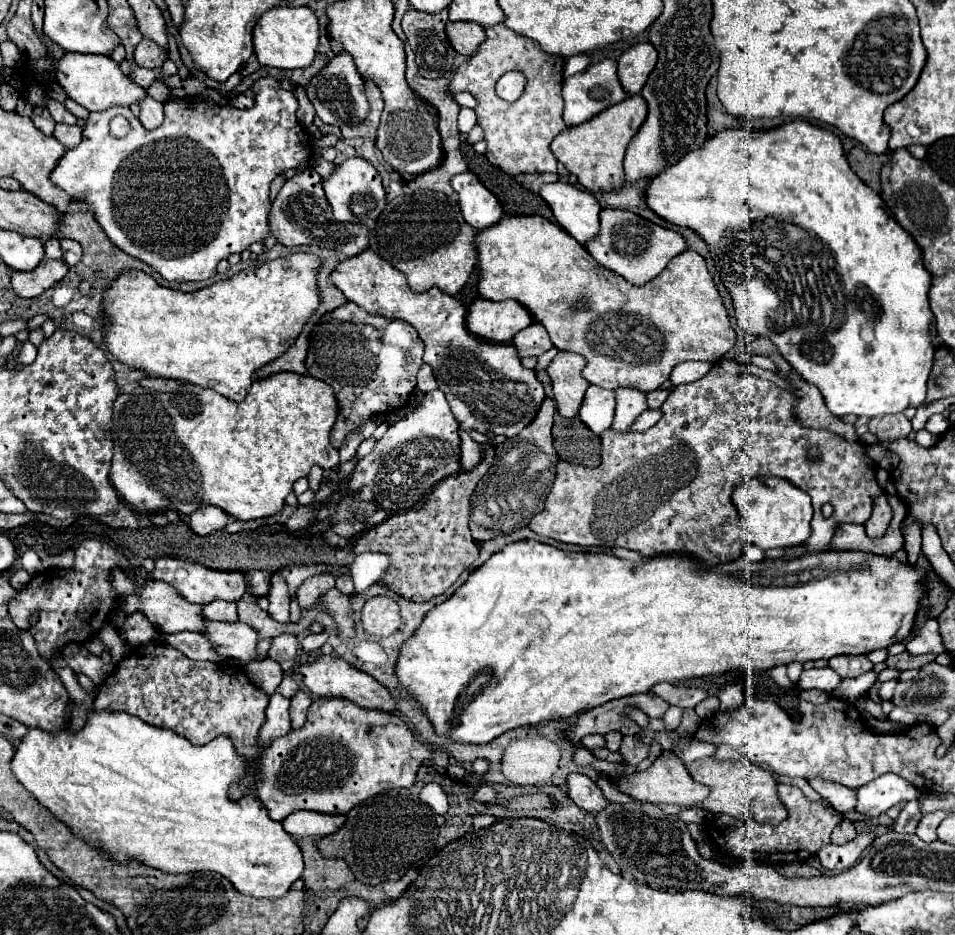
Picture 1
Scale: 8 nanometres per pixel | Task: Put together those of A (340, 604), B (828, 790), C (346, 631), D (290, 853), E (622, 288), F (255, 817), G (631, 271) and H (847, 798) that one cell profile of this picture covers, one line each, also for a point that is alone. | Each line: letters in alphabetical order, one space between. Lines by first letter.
A C
B H
D F
E
G

